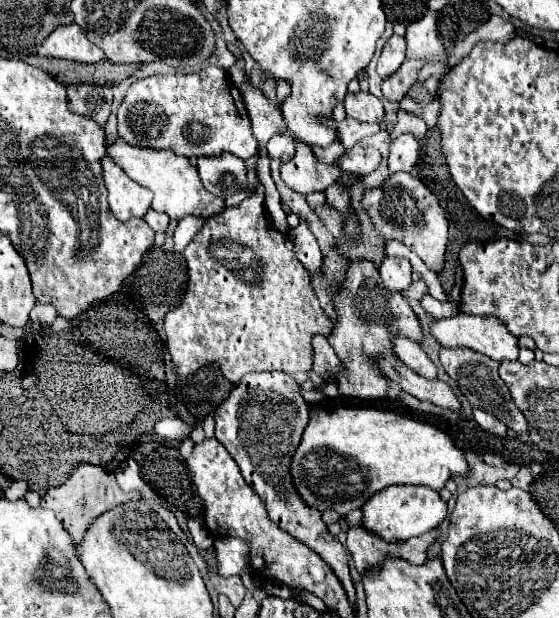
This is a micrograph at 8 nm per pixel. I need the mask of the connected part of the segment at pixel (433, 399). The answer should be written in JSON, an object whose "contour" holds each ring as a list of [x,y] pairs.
{"contour":[[[381,359],[381,369],[389,375],[391,381],[399,383],[403,391],[417,397],[419,401],[427,401],[431,405],[437,405],[441,409],[455,411],[457,415],[463,413],[459,397],[453,393],[453,389],[443,381],[427,381],[413,373],[409,367],[405,367],[401,361],[395,359]]]}

